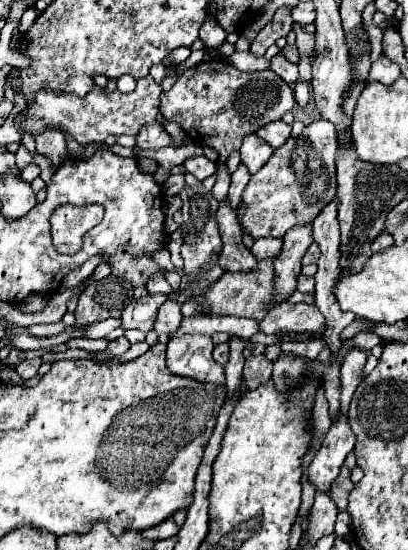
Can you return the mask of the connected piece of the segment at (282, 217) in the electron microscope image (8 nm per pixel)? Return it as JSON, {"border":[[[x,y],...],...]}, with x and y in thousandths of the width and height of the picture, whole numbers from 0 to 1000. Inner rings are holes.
{"border":[[[767,220],[748,231],[748,249],[708,249],[699,264],[669,275],[659,293],[615,318],[596,347],[600,387],[591,398],[596,416],[620,431],[699,431],[723,409],[767,405],[767,398],[801,376],[826,351],[821,329],[821,271],[826,245],[806,220]]]}

